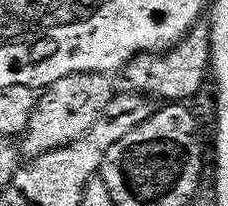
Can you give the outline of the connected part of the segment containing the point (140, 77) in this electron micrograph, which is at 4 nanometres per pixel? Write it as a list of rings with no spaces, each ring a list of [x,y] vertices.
[[[199,23],[196,24],[194,29],[166,53],[153,54],[145,53],[141,56],[137,56],[127,65],[124,70],[123,76],[126,77],[125,81],[128,85],[126,87],[130,92],[145,97],[157,97],[163,99],[165,103],[171,103],[167,101],[183,101],[195,96],[203,87],[205,79],[203,77],[203,69],[210,68],[211,65],[211,29],[208,24]]]

